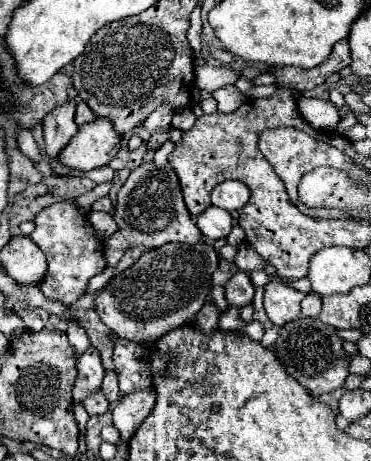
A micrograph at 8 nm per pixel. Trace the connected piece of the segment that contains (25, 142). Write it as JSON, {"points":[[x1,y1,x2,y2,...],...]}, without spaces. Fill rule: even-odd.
{"points":[[21,127,18,131,17,141,21,152,23,152,27,158,31,158,33,162,39,162,39,160,41,160,37,142,33,140,33,135,29,130]]}

